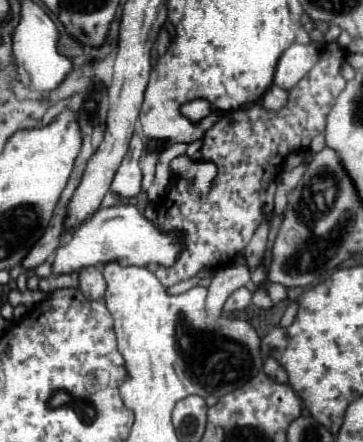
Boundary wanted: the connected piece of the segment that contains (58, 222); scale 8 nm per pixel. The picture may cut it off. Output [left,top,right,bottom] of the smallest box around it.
[22,217,64,269]

